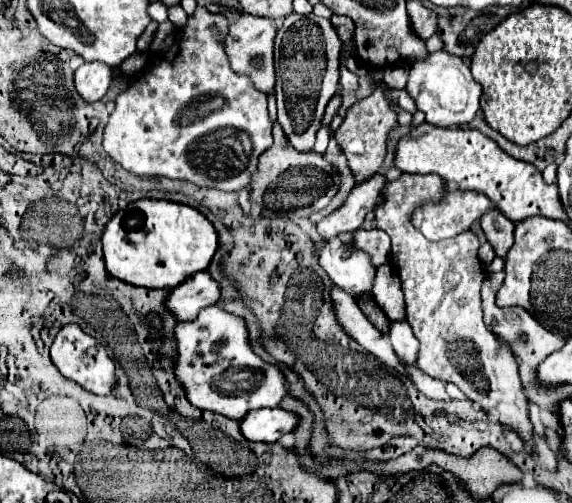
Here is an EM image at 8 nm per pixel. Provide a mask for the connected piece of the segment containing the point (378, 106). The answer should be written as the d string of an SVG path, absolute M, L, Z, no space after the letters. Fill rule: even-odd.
M376 88L372 92L372 96L356 102L348 114L346 120L342 122L342 126L336 132L336 142L342 148L346 160L348 160L348 168L354 174L356 184L366 182L368 178L372 178L374 174L380 172L380 166L386 158L386 142L388 142L388 132L398 126L396 122L396 114L394 110L388 106L388 100L384 96L384 92L380 88Z

